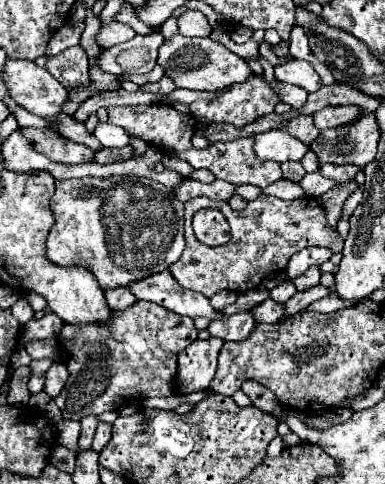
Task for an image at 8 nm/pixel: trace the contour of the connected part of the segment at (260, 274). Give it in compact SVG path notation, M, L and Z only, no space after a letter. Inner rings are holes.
M195 197L185 203L185 239L187 247L177 263L171 265L171 275L185 289L197 291L205 297L213 297L217 291L243 293L263 283L271 273L283 271L293 253L317 245L327 247L333 253L343 251L343 239L329 227L325 209L315 197L301 197L295 201L283 201L277 197L257 197L247 203L243 211L233 211L225 201L211 201L207 197ZM199 209L219 209L231 225L231 239L227 245L209 247L197 241L191 229L191 219Z

